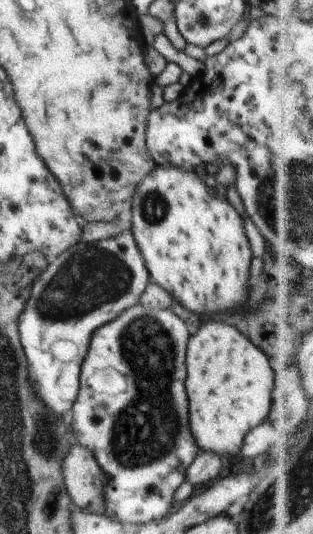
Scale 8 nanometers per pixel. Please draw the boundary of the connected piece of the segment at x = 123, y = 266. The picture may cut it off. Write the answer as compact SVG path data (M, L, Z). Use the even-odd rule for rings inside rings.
M129 230L116 237L99 241L80 240L64 253L60 253L60 257L56 257L32 285L26 309L18 319L18 331L30 371L32 391L56 417L68 419L68 423L72 421L72 405L80 389L81 365L92 333L98 327L112 323L125 309L138 305L140 297L150 284L149 278L142 254L133 233Z

